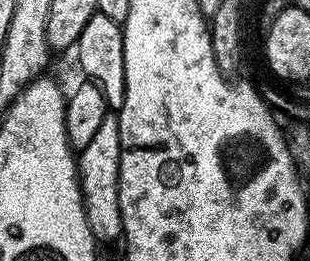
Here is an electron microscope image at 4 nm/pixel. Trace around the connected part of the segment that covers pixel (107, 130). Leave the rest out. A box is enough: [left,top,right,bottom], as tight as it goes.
[77,113,122,240]

